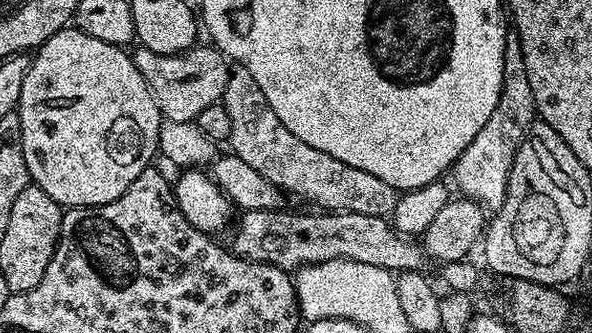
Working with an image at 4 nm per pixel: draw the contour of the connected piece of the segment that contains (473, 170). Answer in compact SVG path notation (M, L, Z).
M510 32L506 36L504 48L504 80L500 88L500 100L496 100L496 109L488 116L488 124L476 132L472 144L464 148L464 152L452 167L453 185L458 185L457 193L463 198L477 202L487 211L496 212L504 204L508 192L508 176L512 172L512 164L516 160L516 152L528 132L528 128L536 121L532 84L528 84L528 68L524 68L524 52L520 52L520 40L517 34Z

